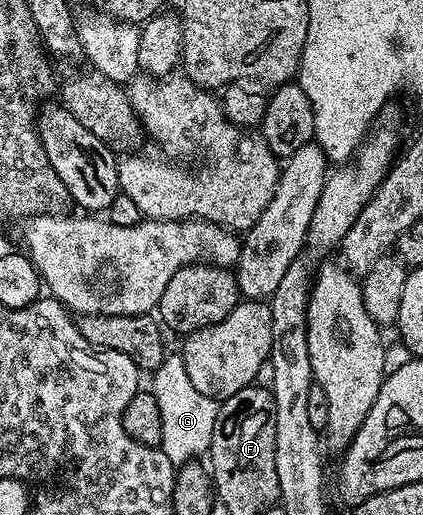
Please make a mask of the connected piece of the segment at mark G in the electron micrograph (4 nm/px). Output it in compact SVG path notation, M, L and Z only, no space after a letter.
M168 353L161 365L152 371L149 392L157 400L161 411L162 440L160 449L169 457L171 463L180 468L210 451L213 427L216 424L219 402L216 398L205 396L194 388L180 353Z

